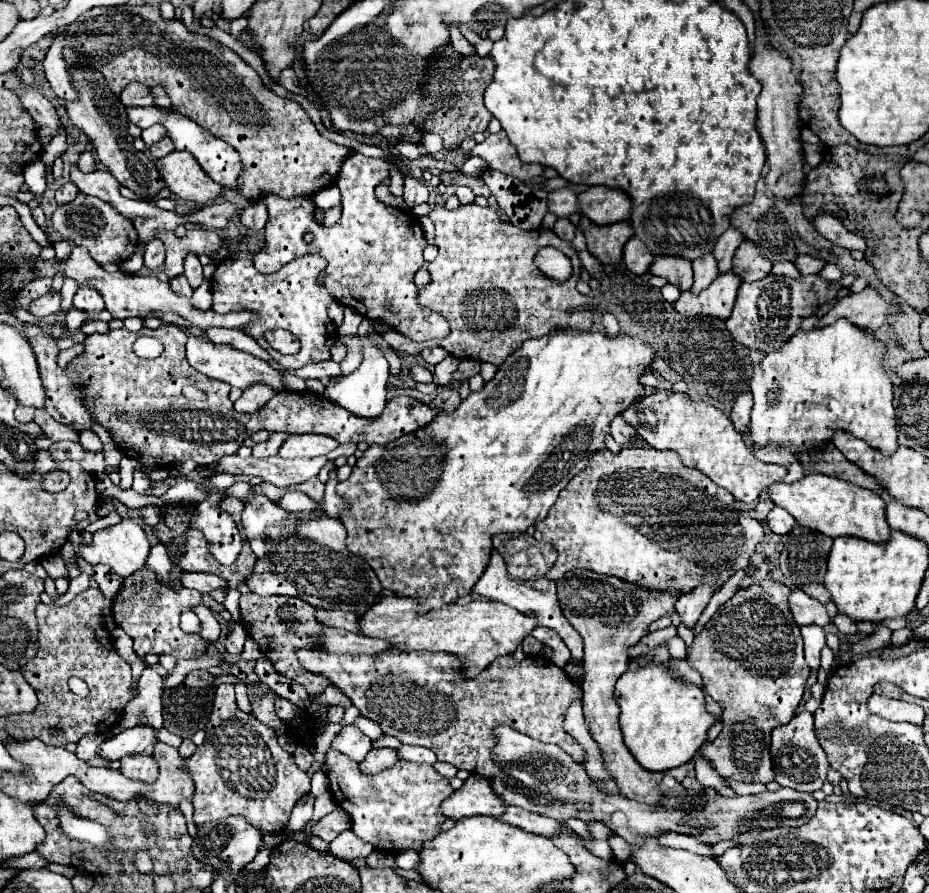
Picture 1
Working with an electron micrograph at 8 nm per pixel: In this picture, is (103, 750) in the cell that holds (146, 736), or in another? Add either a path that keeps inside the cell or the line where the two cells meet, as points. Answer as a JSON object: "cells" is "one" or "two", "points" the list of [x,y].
{"cells":"one","points":[[125,748]]}

